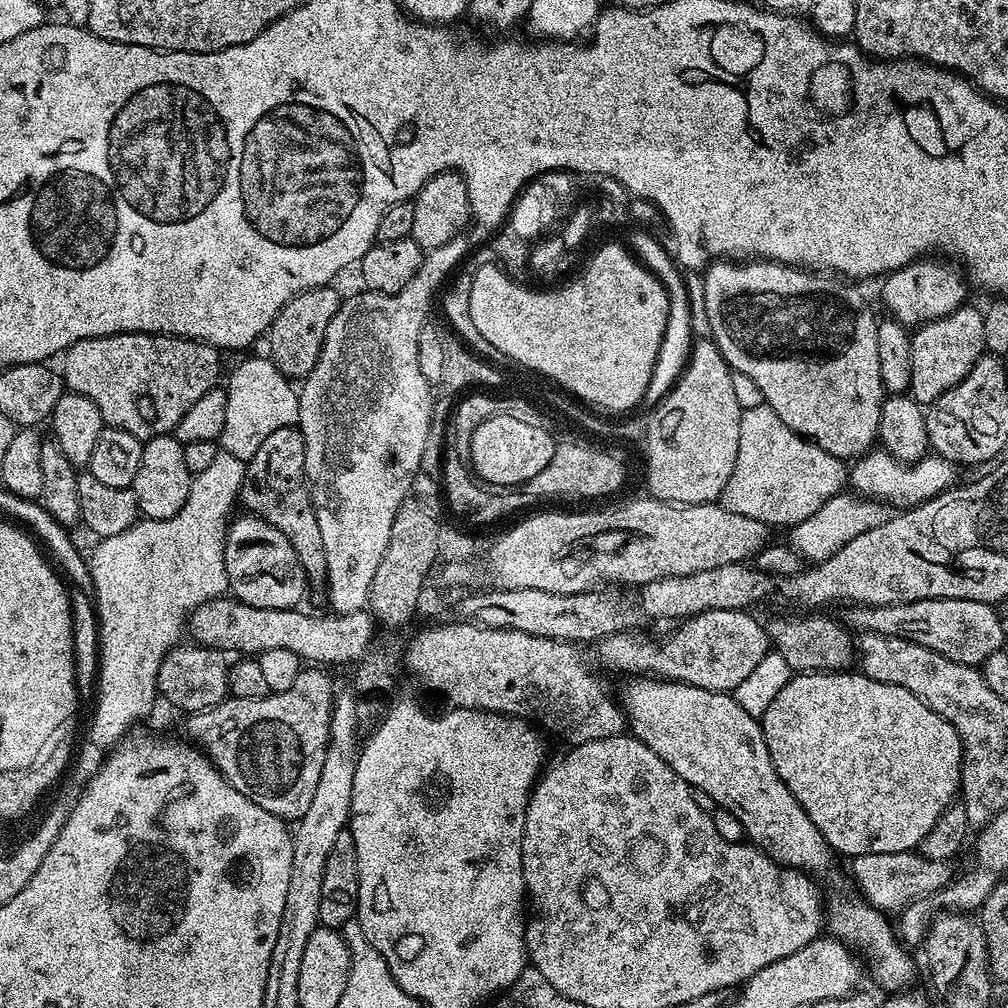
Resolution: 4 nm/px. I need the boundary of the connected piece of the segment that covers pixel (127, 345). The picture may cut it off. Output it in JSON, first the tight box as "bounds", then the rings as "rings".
{"bounds":[62,332,221,441],"rings":[[[119,332],[113,336],[99,336],[79,340],[63,353],[62,375],[71,391],[82,394],[98,406],[105,425],[126,430],[138,439],[147,441],[156,436],[167,436],[182,422],[182,414],[202,398],[210,389],[217,387],[220,376],[221,353],[202,340],[186,340],[182,336],[162,336],[150,332]]]}

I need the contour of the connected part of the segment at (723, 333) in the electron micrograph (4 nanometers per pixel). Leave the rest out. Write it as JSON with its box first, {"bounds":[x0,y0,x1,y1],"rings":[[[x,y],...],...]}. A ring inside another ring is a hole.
{"bounds":[702,258,886,462],"rings":[[[759,258],[747,262],[713,262],[703,269],[702,279],[708,332],[712,343],[718,346],[724,355],[724,361],[733,372],[746,374],[746,378],[751,378],[757,384],[758,390],[762,390],[764,395],[764,403],[774,410],[774,414],[778,414],[778,418],[782,418],[782,422],[786,422],[786,426],[790,426],[790,430],[845,462],[863,456],[877,443],[880,406],[886,395],[882,386],[882,374],[878,374],[878,320],[877,317],[872,317],[872,312],[868,309],[863,294],[855,288],[855,283],[824,270],[809,270],[794,264],[778,264],[774,260]]]}

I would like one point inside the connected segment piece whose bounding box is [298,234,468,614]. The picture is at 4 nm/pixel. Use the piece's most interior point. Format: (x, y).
(365, 409)

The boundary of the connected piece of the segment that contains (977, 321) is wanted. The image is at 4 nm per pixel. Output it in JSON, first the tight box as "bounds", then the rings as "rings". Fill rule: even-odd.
{"bounds":[910,307,985,406],"rings":[[[968,307],[956,308],[946,318],[938,318],[928,324],[919,325],[911,333],[910,395],[921,406],[932,404],[939,396],[946,394],[946,390],[958,386],[958,382],[962,382],[962,378],[970,374],[974,362],[978,362],[978,358],[985,355],[983,311],[979,307],[977,309]]]}

